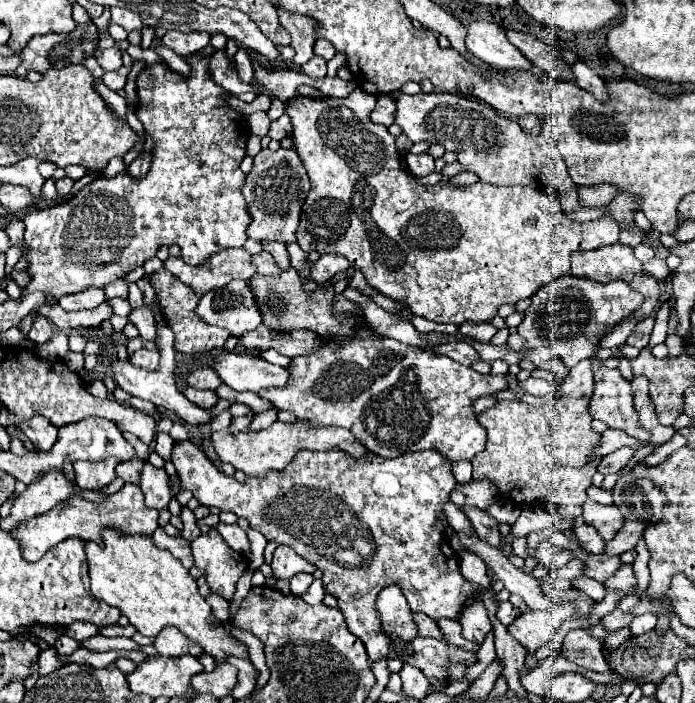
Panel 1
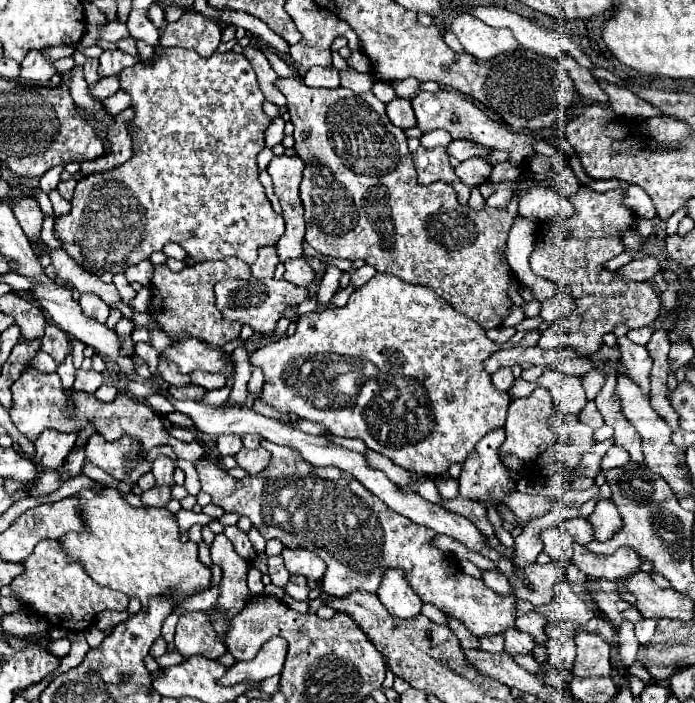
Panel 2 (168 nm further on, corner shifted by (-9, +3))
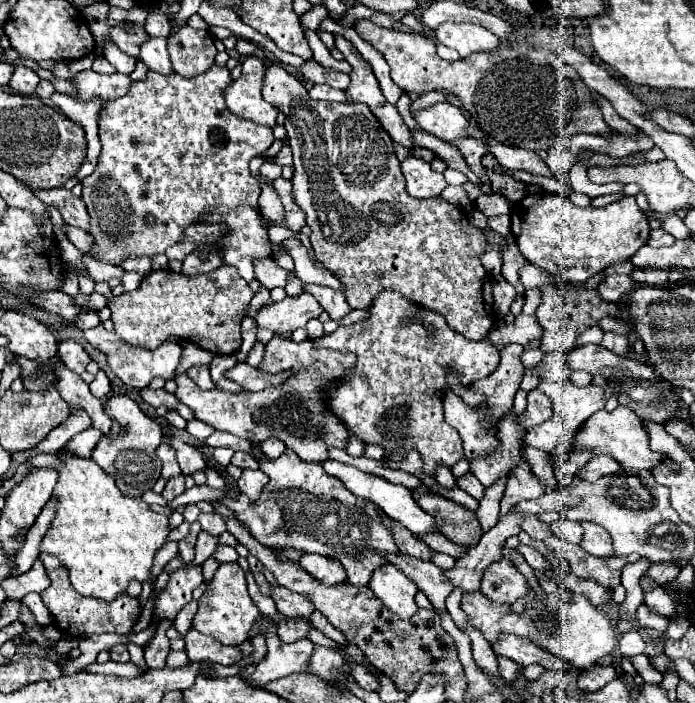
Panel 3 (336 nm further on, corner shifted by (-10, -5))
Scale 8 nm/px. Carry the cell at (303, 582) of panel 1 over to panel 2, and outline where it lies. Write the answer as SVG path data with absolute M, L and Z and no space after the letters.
M291 576L289 578L289 582L285 584L285 592L291 596L291 598L295 598L295 600L299 600L299 602L307 602L309 598L309 588L307 588L307 578L305 576Z

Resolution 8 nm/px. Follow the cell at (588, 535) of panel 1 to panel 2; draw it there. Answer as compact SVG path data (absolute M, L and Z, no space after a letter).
M571 518L563 522L563 528L567 530L567 534L573 536L575 542L579 544L589 544L593 540L593 530L591 524L585 518Z

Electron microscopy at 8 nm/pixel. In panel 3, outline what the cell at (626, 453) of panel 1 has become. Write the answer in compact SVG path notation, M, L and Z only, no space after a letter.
M598 454L594 456L584 468L578 470L578 476L586 482L596 482L600 476L606 476L606 474L616 474L620 470L620 464L616 460L612 460L612 456L604 456L604 454Z

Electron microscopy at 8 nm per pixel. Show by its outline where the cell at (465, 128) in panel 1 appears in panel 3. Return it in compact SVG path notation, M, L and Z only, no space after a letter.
M442 102L434 104L430 108L424 108L414 114L414 120L420 128L430 132L432 136L444 140L444 142L454 142L458 138L468 138L468 120L462 112L462 108Z

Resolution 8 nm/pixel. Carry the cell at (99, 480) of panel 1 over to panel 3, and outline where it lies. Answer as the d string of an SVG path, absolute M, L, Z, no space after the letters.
M112 396L106 402L106 412L110 418L118 420L118 424L122 428L126 428L124 434L118 434L118 438L114 440L100 440L96 444L96 448L92 450L92 460L108 474L112 476L112 480L116 482L116 486L128 494L128 496L140 496L142 492L150 490L156 480L160 478L160 458L156 456L156 450L160 446L160 442L164 440L162 428L156 420L148 418L134 400L130 400L128 396Z

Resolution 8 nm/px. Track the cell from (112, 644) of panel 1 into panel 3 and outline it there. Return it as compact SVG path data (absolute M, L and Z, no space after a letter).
M162 620L152 636L152 640L148 642L148 646L144 648L144 656L146 656L146 664L148 666L164 666L166 656L170 652L170 640L166 638L166 630L173 624L170 620Z

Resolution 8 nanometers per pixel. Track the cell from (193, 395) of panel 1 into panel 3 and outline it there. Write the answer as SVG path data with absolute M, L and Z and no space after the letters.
M144 388L144 390L140 390L140 396L142 396L144 402L148 402L154 408L166 406L168 410L176 410L176 406L180 404L176 400L176 396L170 394L170 392L166 392L166 390L150 390L150 388Z

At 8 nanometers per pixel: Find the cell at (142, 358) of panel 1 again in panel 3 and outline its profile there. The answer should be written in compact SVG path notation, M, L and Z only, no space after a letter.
M274 336L268 344L266 344L266 352L264 358L260 362L260 368L264 372L280 372L280 370L294 370L294 378L290 378L282 388L266 388L262 392L240 392L240 394L228 394L222 390L200 390L196 388L196 384L186 376L180 374L176 378L176 392L174 396L190 406L194 410L194 416L210 426L214 426L216 430L226 430L238 438L246 438L246 440L256 440L256 442L264 442L266 438L278 438L282 440L290 450L294 450L304 462L320 462L328 458L328 448L336 446L336 448L344 448L346 440L348 440L348 430L344 426L340 426L340 420L336 420L336 416L332 416L326 406L324 406L324 396L322 396L322 388L328 386L330 382L338 380L344 376L346 368L352 368L352 364L356 358L352 354L340 354L340 352L332 352L332 350L324 350L324 348L312 348L310 340L304 342L294 342L288 336Z

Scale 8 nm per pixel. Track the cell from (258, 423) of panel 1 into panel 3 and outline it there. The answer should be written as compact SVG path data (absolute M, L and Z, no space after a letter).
M236 452L232 456L232 464L238 466L238 468L252 468L252 470L258 468L258 462L250 452Z

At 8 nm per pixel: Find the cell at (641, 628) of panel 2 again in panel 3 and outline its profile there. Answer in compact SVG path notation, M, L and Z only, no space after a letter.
M630 630L630 632L620 636L620 652L622 652L622 656L632 658L636 654L642 654L644 650L646 650L646 642L636 630Z

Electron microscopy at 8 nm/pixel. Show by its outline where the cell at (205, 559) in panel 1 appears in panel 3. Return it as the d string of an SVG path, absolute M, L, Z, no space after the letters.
M232 562L232 564L220 564L212 582L208 584L206 592L200 598L200 606L198 612L194 616L192 626L208 636L214 636L216 640L220 640L222 644L228 646L238 646L244 640L248 640L248 632L252 628L254 618L260 614L260 610L256 608L256 604L250 600L248 590L246 590L246 576L244 570Z

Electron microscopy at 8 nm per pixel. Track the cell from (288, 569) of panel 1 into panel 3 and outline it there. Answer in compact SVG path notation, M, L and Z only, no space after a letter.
M304 554L298 560L298 566L304 568L310 576L314 576L324 586L334 586L344 582L344 568L338 560L328 560L320 554Z

